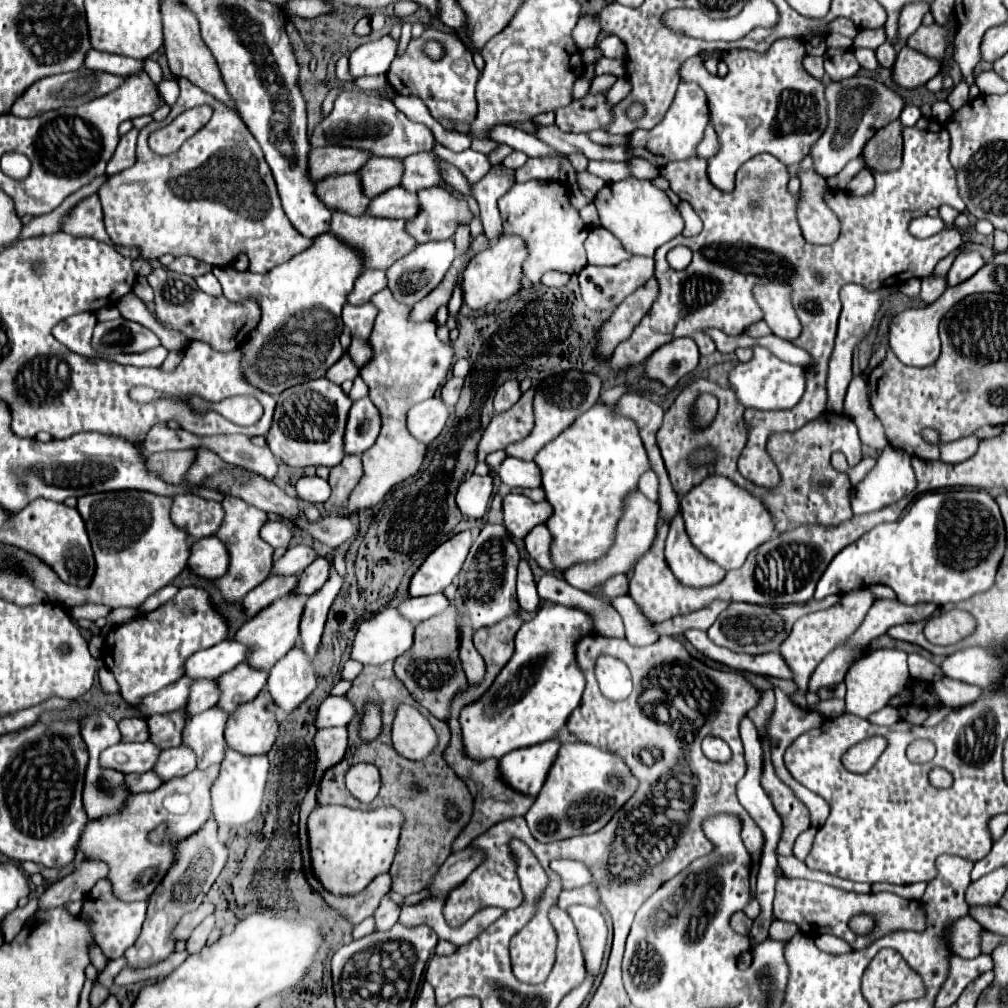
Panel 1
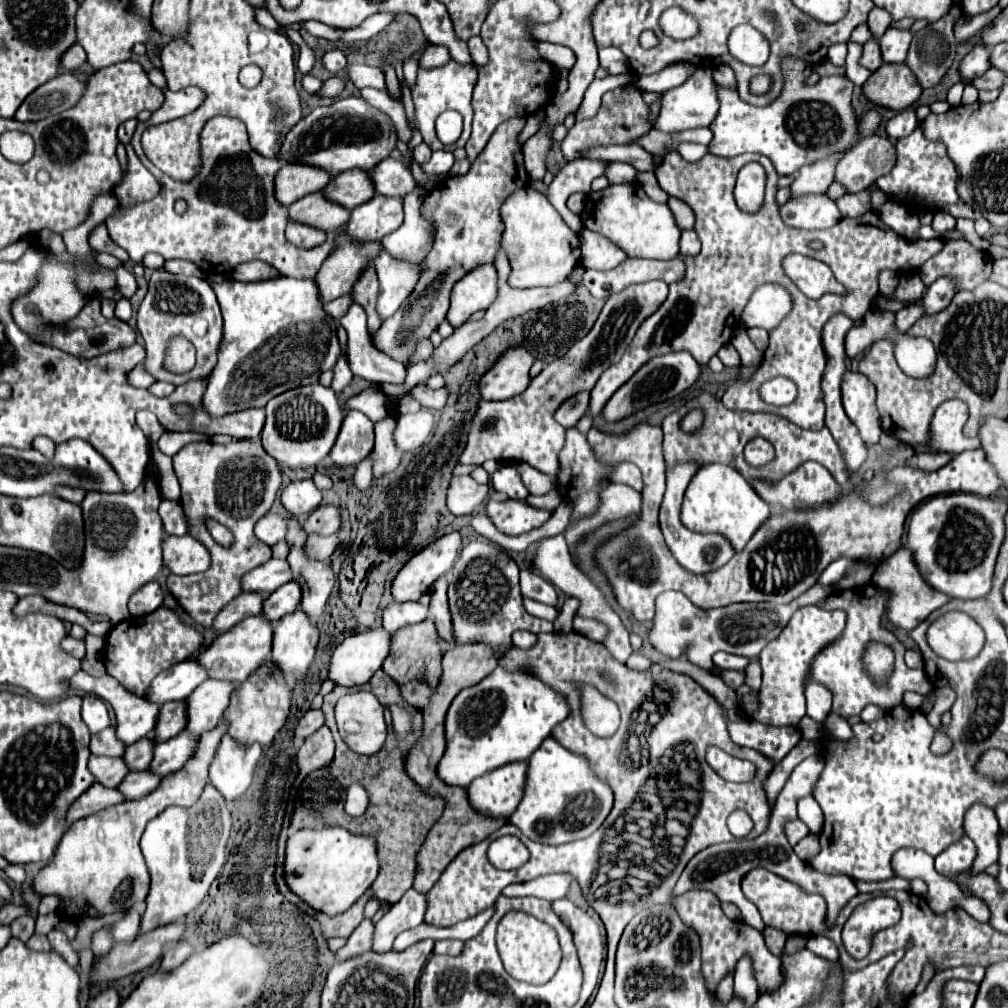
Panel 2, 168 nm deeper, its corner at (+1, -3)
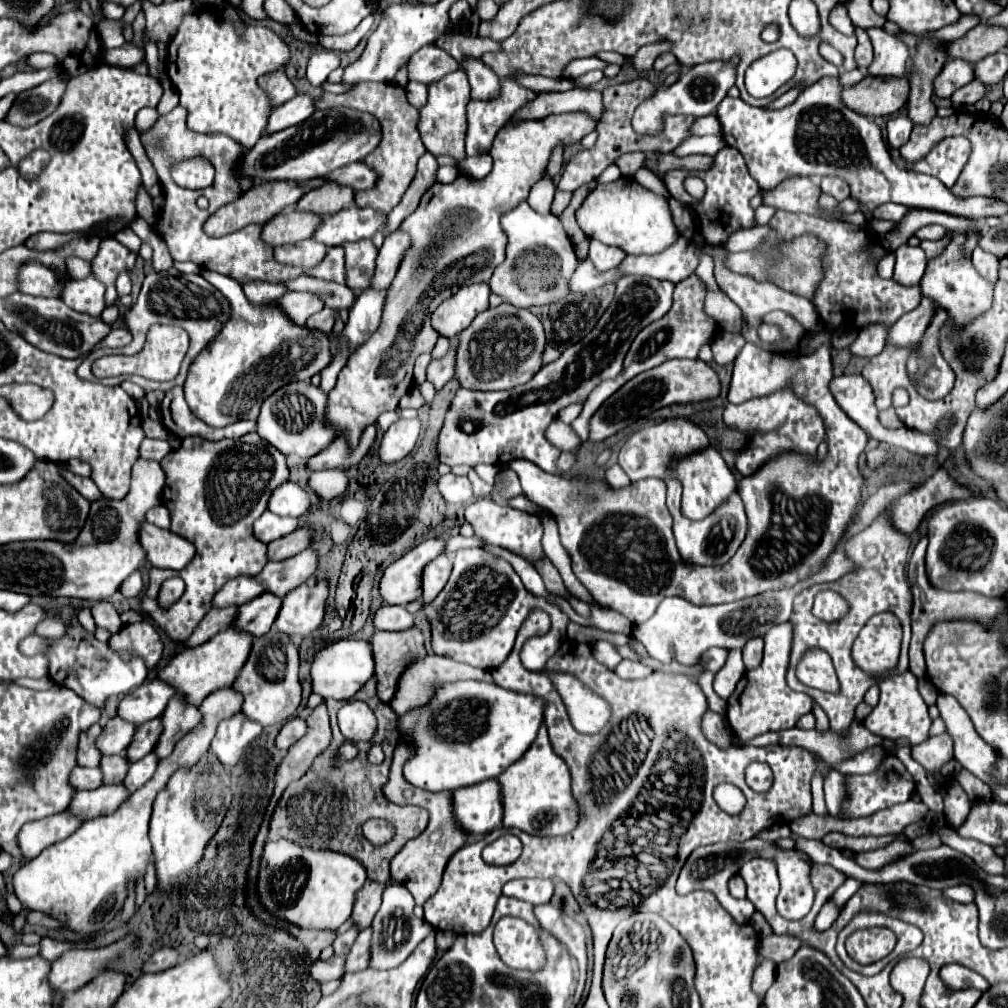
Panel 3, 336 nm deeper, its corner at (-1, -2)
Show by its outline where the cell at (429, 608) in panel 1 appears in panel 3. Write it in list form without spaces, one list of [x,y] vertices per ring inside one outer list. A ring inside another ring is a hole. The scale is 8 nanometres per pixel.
[[[382,604],[374,614],[374,628],[376,630],[400,632],[400,630],[408,630],[412,626],[414,626],[414,618],[404,606]]]

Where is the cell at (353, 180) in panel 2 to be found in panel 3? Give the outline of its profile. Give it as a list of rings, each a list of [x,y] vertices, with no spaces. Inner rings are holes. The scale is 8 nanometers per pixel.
[[[326,184],[308,190],[304,198],[298,200],[296,210],[310,210],[312,214],[334,214],[344,208],[354,206],[354,190],[338,184]]]

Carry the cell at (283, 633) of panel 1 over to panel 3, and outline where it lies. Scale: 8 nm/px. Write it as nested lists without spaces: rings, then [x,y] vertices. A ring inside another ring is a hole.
[[[228,628],[224,632],[218,632],[206,644],[188,648],[188,650],[182,650],[180,654],[176,654],[164,668],[156,670],[156,678],[162,678],[166,684],[174,686],[176,692],[186,698],[186,702],[198,704],[208,694],[212,694],[220,688],[226,688],[236,680],[240,668],[244,666],[248,654],[250,654],[252,640],[254,638],[250,634],[242,634],[238,630]]]

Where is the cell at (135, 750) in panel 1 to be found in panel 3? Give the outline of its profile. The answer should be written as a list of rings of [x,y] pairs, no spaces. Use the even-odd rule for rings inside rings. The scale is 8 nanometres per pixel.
[[[76,766],[70,772],[70,786],[74,786],[74,790],[94,790],[100,784],[102,784],[102,772],[98,768]]]

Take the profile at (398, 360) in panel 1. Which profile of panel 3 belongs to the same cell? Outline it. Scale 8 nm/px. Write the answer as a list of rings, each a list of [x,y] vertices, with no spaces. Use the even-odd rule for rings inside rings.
[[[372,240],[362,242],[346,242],[342,244],[346,252],[346,272],[348,272],[348,288],[354,292],[362,292],[368,288],[370,278],[376,268],[376,256],[378,248],[372,244]]]

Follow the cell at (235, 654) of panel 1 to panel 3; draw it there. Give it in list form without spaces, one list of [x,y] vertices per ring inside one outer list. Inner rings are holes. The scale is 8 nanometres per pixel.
[[[154,678],[146,684],[138,686],[138,690],[132,690],[126,694],[118,704],[118,716],[126,722],[134,722],[140,726],[142,722],[154,720],[162,714],[166,708],[166,702],[174,696],[174,688],[166,682]]]

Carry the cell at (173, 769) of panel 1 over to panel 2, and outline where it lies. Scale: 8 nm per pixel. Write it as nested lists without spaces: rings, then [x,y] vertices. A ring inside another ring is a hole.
[[[144,769],[144,771],[132,771],[132,773],[120,783],[118,789],[124,791],[124,795],[126,795],[128,801],[132,801],[132,799],[140,799],[140,797],[152,793],[152,791],[160,785],[162,779],[164,779],[164,777],[152,773],[150,769]]]

